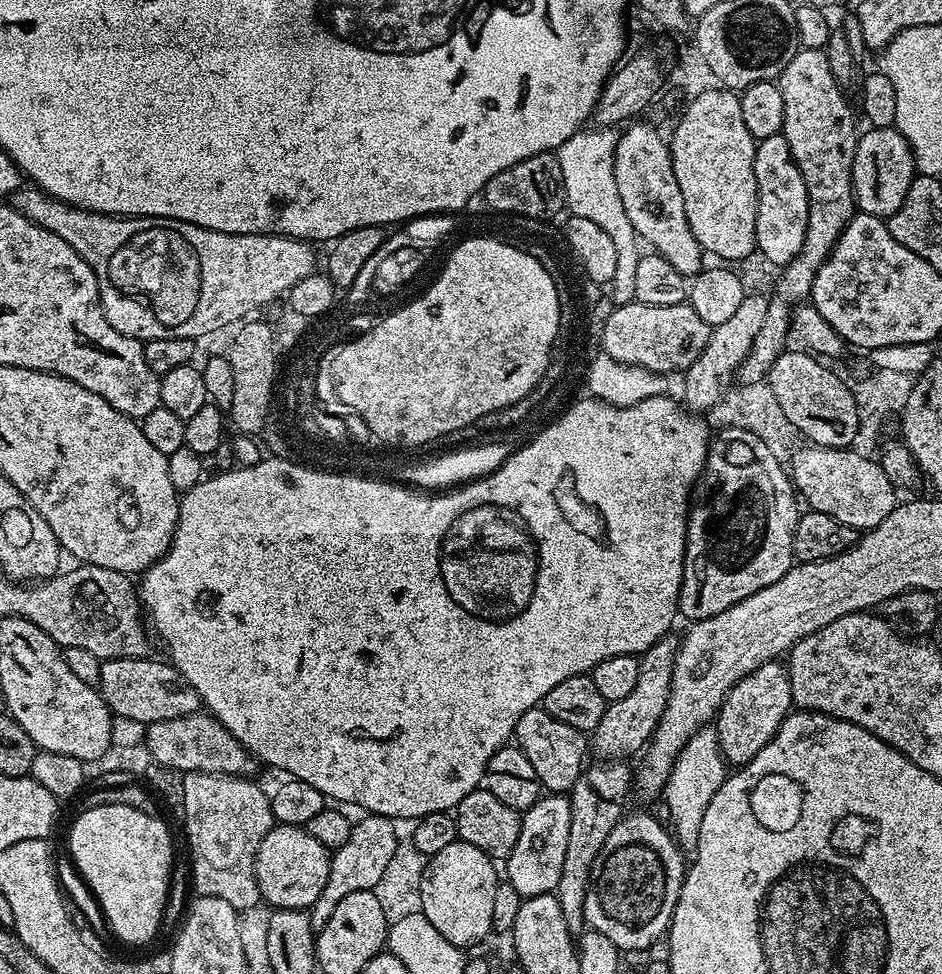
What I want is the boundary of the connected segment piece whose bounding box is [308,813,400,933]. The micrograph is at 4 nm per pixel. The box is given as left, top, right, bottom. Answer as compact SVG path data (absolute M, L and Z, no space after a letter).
M369 813L362 818L353 823L349 841L331 853L330 875L326 886L308 910L311 928L317 933L325 928L335 907L348 894L373 891L397 852L400 836L396 834L397 825L391 817Z

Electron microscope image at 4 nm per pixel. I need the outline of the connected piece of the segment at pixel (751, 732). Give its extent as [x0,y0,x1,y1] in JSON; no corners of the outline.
[714,662,793,766]

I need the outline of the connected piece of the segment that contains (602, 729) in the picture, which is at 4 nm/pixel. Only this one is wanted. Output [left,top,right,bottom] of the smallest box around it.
[590,634,678,761]

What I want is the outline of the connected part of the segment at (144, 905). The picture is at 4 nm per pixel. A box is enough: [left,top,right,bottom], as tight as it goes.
[68,806,172,944]

